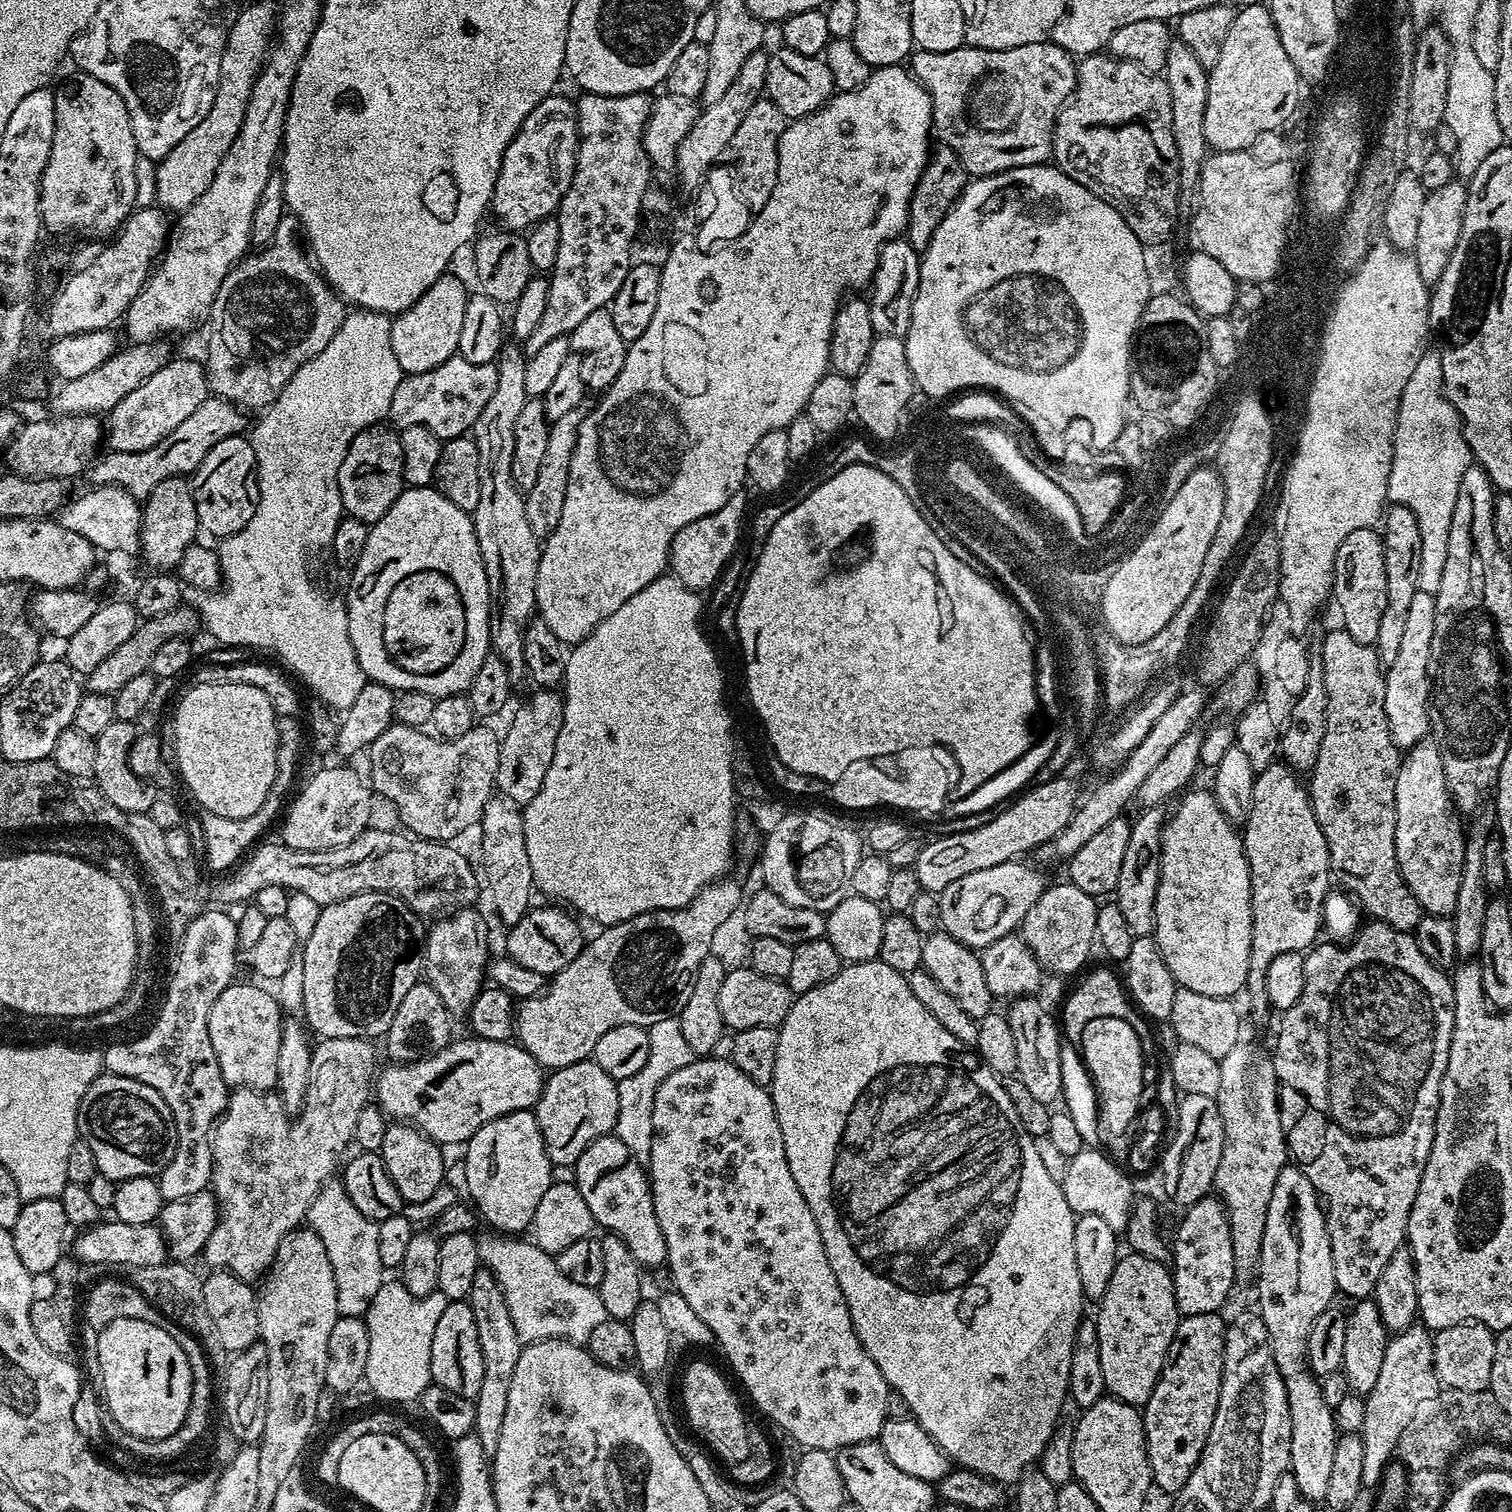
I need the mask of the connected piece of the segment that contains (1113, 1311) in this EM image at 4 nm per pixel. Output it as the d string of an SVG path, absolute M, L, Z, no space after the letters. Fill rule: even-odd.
M1127 1255L1117 1259L1114 1274L1110 1274L1110 1286L1106 1286L1106 1294L1098 1302L1097 1308L1100 1309L1094 1313L1094 1319L1098 1330L1098 1354L1102 1362L1105 1393L1127 1404L1143 1406L1150 1394L1154 1394L1154 1386L1168 1360L1168 1351L1182 1317L1176 1305L1169 1265L1145 1256Z

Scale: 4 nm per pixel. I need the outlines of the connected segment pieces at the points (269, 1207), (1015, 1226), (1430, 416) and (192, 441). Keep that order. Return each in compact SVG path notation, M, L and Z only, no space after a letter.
M330 1038L321 1039L320 1045L312 1049L310 1058L310 1082L308 1097L295 1113L291 1124L275 1091L260 1091L255 1088L237 1088L229 1095L228 1105L216 1121L211 1133L212 1182L210 1191L216 1197L220 1216L214 1232L204 1246L202 1260L212 1270L227 1270L240 1280L256 1282L272 1267L278 1250L278 1242L286 1238L295 1228L305 1223L310 1206L322 1190L322 1186L333 1179L332 1172L341 1163L340 1155L353 1143L354 1126L358 1126L358 1114L370 1103L374 1092L376 1048L371 1039Z
M878 958L858 962L845 963L830 982L822 982L822 986L814 986L814 990L799 993L790 1006L790 1014L778 1026L778 1054L774 1058L774 1078L770 1085L774 1110L778 1114L778 1122L782 1126L782 1142L786 1146L786 1162L790 1162L790 1174L794 1174L794 1182L798 1182L798 1190L802 1190L802 1198L806 1198L806 1206L810 1206L810 1214L814 1214L814 1222L818 1222L818 1230L822 1234L822 1246L826 1250L826 1258L830 1262L830 1270L834 1270L834 1278L838 1278L838 1286L842 1286L842 1294L846 1298L846 1306L850 1310L850 1318L854 1322L854 1330L870 1358L882 1370L882 1378L886 1378L889 1389L902 1394L909 1406L912 1419L919 1422L922 1430L934 1438L936 1445L947 1454L953 1465L968 1468L971 1472L982 1474L991 1480L999 1480L1005 1486L1012 1486L1019 1481L1029 1466L1035 1465L1040 1459L1042 1450L1050 1442L1058 1425L1061 1423L1060 1411L1064 1408L1064 1400L1069 1399L1068 1379L1070 1378L1070 1362L1074 1350L1074 1338L1085 1315L1086 1301L1082 1290L1082 1281L1078 1279L1078 1262L1074 1262L1074 1226L1076 1216L1064 1197L1061 1181L1055 1180L1042 1166L1042 1158L1038 1158L1038 1150L1034 1137L1018 1122L1018 1110L1014 1110L1014 1102L1010 1102L1010 1094L1006 1094L1001 1077L991 1072L982 1063L979 1055L971 1047L965 1046L914 998L914 990L910 990L908 977L905 973L894 970L894 966L886 966Z
M1426 350L1402 390L1396 429L1392 432L1392 465L1388 475L1388 500L1410 509L1418 518L1418 530L1422 530L1422 563L1418 570L1422 592L1434 594L1442 586L1446 550L1450 547L1450 518L1454 502L1458 502L1458 482L1462 482L1462 474L1472 463L1460 416L1444 397L1442 358L1439 351Z
M209 395L208 399L202 402L202 406L198 406L198 410L194 410L194 414L186 418L186 422L174 426L174 430L170 430L170 434L166 434L166 438L162 438L158 446L150 446L150 450L137 452L105 451L87 469L86 476L89 476L93 480L91 483L96 486L113 484L137 498L149 496L154 486L158 486L158 482L166 478L191 477L202 458L206 458L206 454L210 454L210 450L214 450L214 446L218 446L222 438L241 435L245 431L243 415L245 416L245 413L237 405L223 400L221 396Z

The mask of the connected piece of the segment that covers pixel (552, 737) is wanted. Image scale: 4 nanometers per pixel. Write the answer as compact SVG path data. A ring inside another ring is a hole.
M536 690L533 693L533 696L513 714L508 729L502 732L498 754L495 791L517 806L528 804L534 798L534 794L542 790L546 782L546 770L550 770L550 762L554 762L554 746L558 746L558 734L562 730L562 718L564 717L564 698L559 691Z

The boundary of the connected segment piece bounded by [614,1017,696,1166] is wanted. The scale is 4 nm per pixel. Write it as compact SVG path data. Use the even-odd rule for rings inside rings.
M679 1017L663 1019L656 1022L648 1029L650 1038L650 1055L645 1066L632 1074L630 1078L617 1081L618 1084L618 1118L614 1134L630 1150L630 1154L640 1164L647 1165L650 1158L650 1150L653 1146L653 1106L654 1095L658 1086L674 1071L689 1065L696 1057L692 1049L683 1037Z

